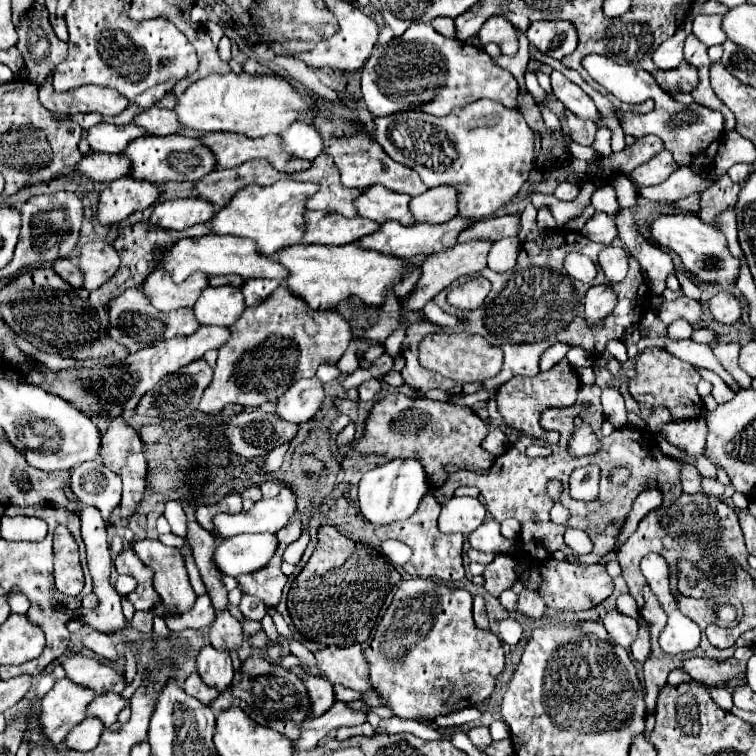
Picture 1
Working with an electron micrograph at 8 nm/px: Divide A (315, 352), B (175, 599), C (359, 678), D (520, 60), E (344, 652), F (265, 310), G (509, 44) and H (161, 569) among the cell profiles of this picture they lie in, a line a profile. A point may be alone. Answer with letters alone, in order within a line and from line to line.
A F
B H
C E
D
G

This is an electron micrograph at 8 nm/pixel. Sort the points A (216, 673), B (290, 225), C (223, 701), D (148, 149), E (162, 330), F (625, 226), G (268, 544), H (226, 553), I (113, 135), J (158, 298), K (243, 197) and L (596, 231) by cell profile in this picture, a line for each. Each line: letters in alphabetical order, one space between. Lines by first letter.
A
B K
C
D
E
F
G H
I
J
L

